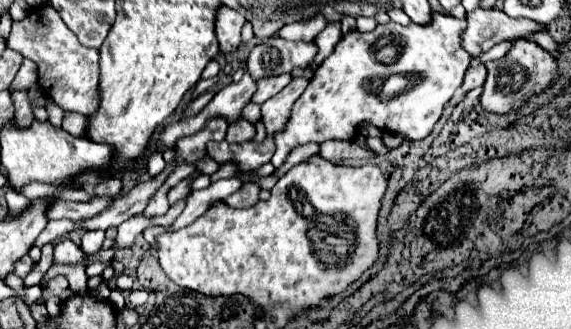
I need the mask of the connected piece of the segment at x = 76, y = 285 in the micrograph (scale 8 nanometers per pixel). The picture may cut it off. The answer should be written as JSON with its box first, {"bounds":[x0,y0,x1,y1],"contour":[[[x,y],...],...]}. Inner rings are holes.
{"bounds":[41,265,87,293],"contour":[[[53,265],[45,275],[43,275],[43,281],[41,281],[41,287],[51,281],[53,277],[57,275],[63,275],[69,279],[69,285],[71,285],[71,291],[73,293],[83,293],[87,291],[87,275],[85,275],[85,265]]]}

